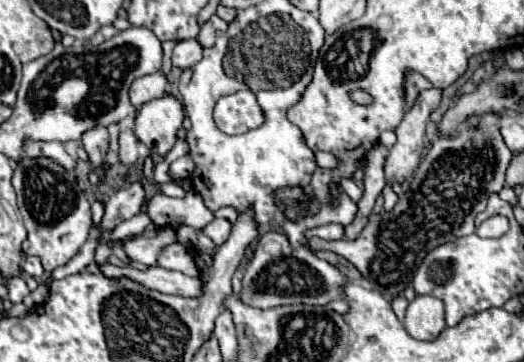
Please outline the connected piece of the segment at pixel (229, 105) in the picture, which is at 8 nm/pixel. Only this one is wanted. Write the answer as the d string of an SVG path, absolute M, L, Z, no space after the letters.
M239 91L235 95L219 99L213 117L217 127L227 135L247 133L263 125L263 111L259 109L251 91Z

